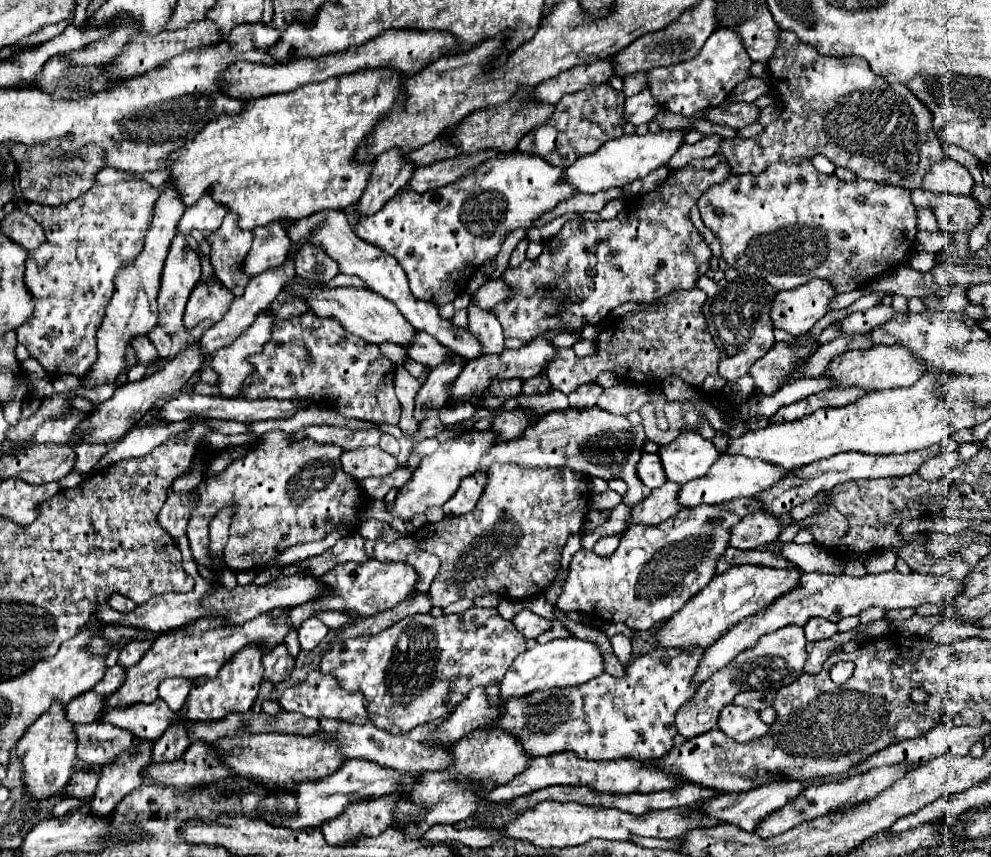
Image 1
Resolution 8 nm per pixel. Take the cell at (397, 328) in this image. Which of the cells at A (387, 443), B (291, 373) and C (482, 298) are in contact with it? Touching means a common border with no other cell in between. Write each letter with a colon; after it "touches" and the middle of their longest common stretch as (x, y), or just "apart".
A: apart
B: touches (343, 328)
C: apart

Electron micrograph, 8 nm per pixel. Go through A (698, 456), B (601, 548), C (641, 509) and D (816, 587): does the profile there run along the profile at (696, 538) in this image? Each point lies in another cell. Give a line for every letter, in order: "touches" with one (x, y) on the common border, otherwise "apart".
A: apart
B: touches (611, 554)
C: touches (655, 524)
D: apart

